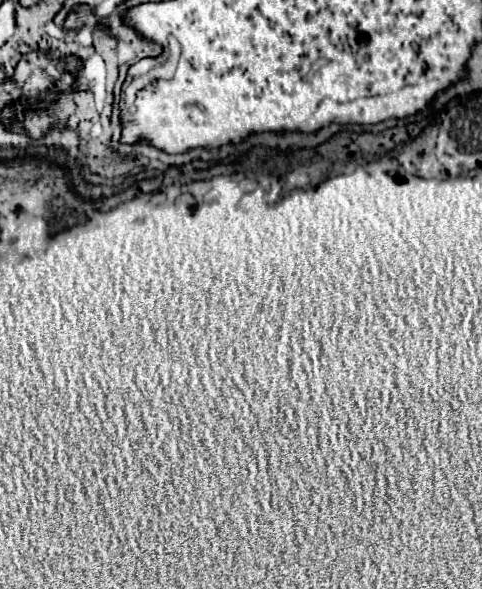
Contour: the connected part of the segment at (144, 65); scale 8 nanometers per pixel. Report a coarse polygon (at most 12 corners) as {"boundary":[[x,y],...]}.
{"boundary":[[141,59],[131,65],[125,89],[131,79],[145,77],[157,67],[159,59]]}

